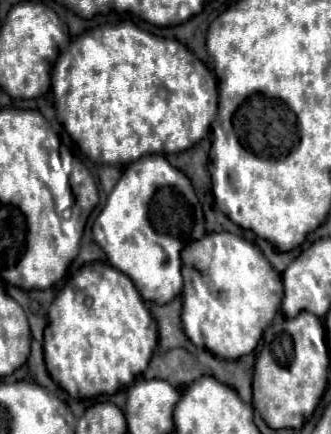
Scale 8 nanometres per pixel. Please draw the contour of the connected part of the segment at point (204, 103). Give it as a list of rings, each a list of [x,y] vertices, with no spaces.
[[[122,20],[118,24],[104,24],[104,28],[98,26],[75,38],[69,48],[60,54],[53,66],[52,92],[55,96],[54,105],[58,112],[58,120],[66,128],[66,132],[72,136],[76,145],[80,146],[80,150],[92,162],[102,162],[102,164],[112,164],[112,166],[126,166],[128,162],[134,162],[136,158],[142,158],[144,154],[174,154],[174,152],[184,152],[192,148],[196,142],[200,142],[210,132],[212,120],[216,118],[216,110],[218,110],[217,80],[206,65],[202,64],[202,60],[198,60],[192,54],[192,62],[190,62],[190,50],[182,42],[154,36],[152,32],[146,32],[140,26],[136,26],[132,20]]]

